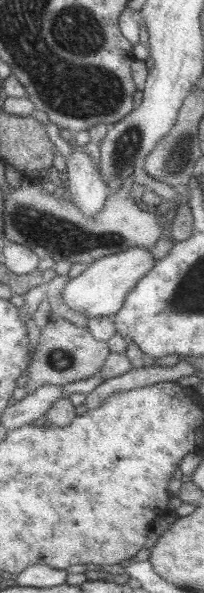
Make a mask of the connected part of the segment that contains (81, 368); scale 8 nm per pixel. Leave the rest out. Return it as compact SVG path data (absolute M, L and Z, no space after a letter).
M50 319L42 327L39 343L33 353L26 373L29 375L25 385L28 394L33 394L41 385L64 386L67 383L88 379L100 372L100 367L110 355L107 342L98 341L88 327L74 325L71 321Z

